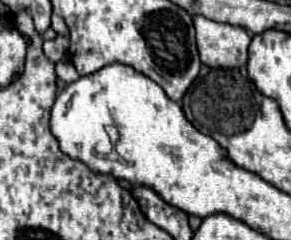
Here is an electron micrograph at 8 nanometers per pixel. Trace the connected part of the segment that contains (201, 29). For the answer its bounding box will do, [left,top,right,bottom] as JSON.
[193,16,251,68]

